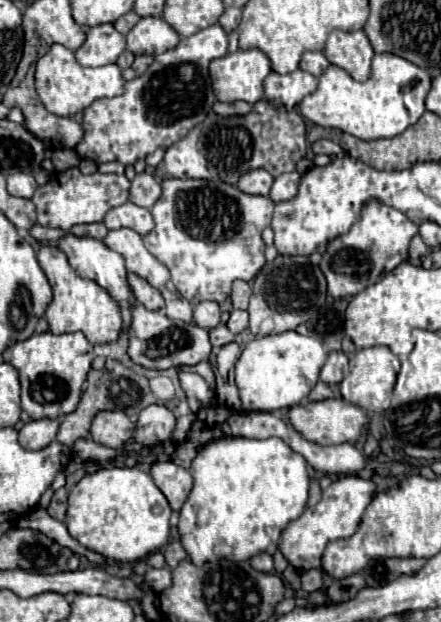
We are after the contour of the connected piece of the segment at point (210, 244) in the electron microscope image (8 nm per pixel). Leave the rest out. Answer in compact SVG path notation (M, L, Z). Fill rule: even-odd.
M161 180L163 194L153 204L151 214L155 218L155 228L143 238L147 250L167 266L175 288L191 304L203 300L223 302L231 294L233 280L253 280L265 264L265 244L261 240L263 228L269 226L273 214L273 200L267 196L251 196L241 192L237 186L211 182L211 180Z

